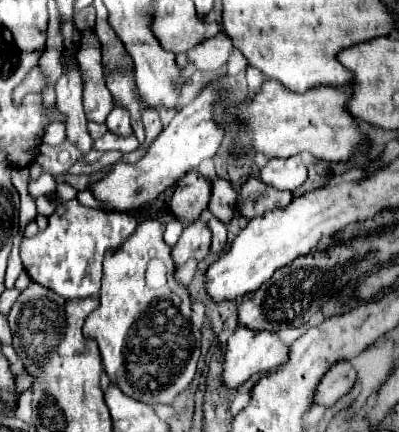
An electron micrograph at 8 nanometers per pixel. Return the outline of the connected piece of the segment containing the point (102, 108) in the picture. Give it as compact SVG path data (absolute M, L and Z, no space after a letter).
M86 31L82 35L82 43L80 43L76 59L82 71L82 79L84 79L86 119L94 123L104 123L110 111L114 109L114 103L112 103L112 95L104 81L100 41L92 31Z

